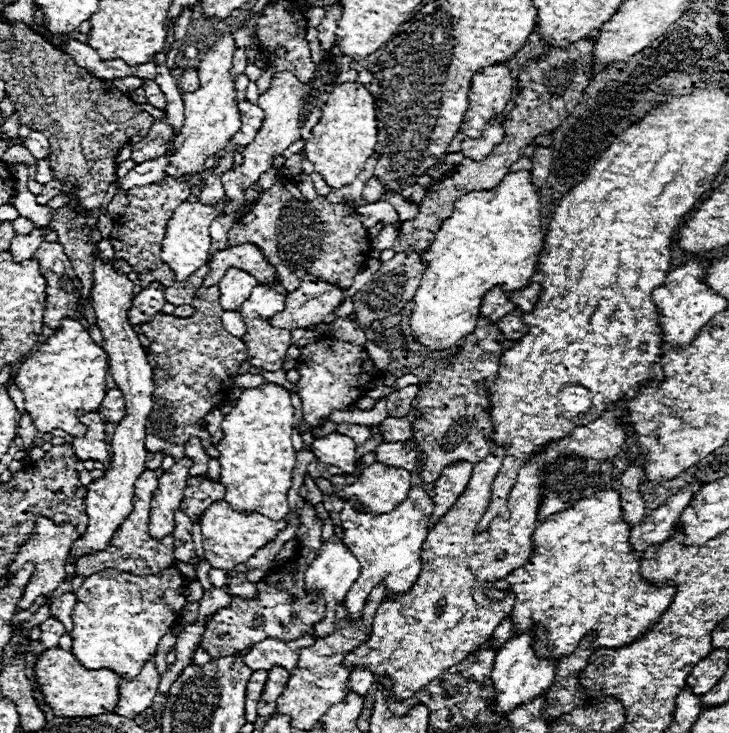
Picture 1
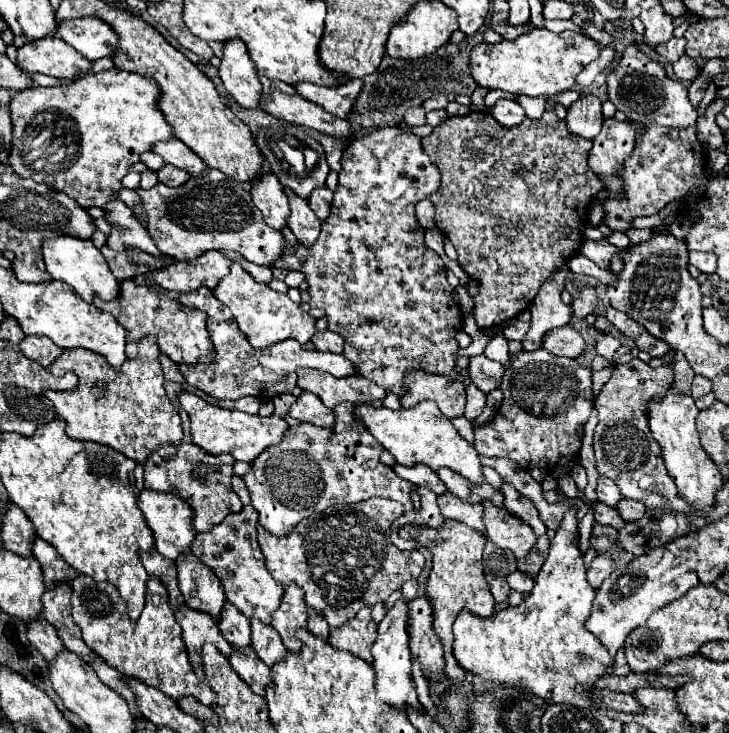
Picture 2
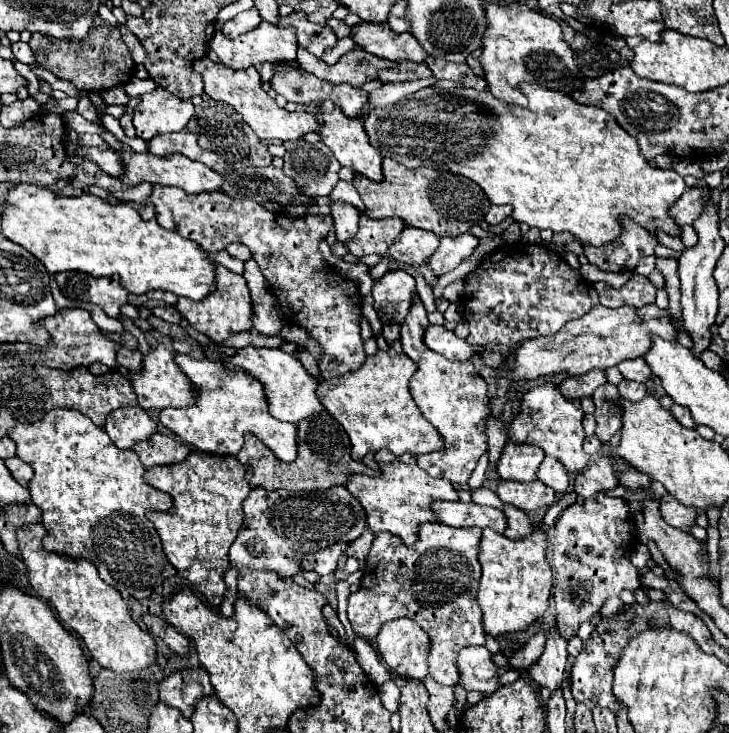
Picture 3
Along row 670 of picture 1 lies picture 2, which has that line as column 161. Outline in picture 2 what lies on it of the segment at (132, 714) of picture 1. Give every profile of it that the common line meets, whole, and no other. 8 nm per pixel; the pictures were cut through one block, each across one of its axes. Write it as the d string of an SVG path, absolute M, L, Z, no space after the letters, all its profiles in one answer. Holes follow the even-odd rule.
M170 138L170 142L156 142L154 152L164 158L164 162L188 170L188 174L202 174L206 170L206 164L178 138Z

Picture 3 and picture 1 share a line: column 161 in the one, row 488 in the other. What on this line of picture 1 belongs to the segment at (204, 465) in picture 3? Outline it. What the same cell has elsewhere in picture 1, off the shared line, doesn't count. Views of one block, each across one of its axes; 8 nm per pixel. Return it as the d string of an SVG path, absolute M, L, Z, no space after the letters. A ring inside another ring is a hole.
M622 402L612 404L602 418L590 422L584 428L576 428L566 440L550 444L546 452L534 454L530 462L526 462L526 470L523 470L523 466L519 470L516 486L513 486L508 495L510 517L507 520L495 517L488 530L482 534L476 534L476 524L488 508L490 484L502 464L504 448L496 448L490 456L482 460L482 464L476 464L464 494L456 500L450 512L446 512L446 516L442 516L442 520L428 532L420 552L422 572L414 588L410 588L394 602L384 600L380 604L368 642L352 650L342 664L350 670L370 670L374 674L374 682L386 676L392 684L388 696L392 694L398 700L408 700L426 684L430 684L430 680L436 680L442 672L446 672L454 664L460 664L462 660L466 660L466 656L488 642L494 628L510 614L514 593L501 592L499 601L492 602L486 596L486 588L490 587L490 582L502 580L518 566L524 566L532 552L532 534L538 526L536 514L544 464L554 462L562 454L578 454L582 458L594 458L598 462L612 458L626 440L622 416L626 416L626 408L622 406Z

